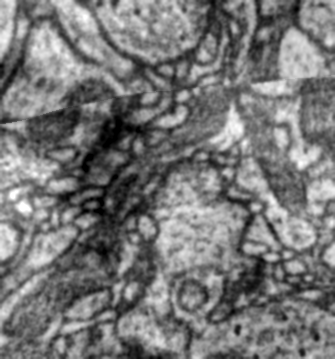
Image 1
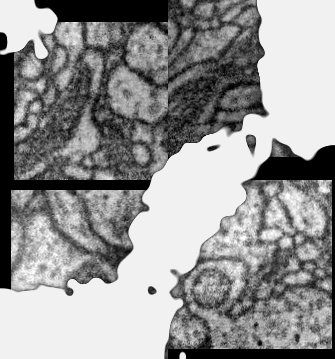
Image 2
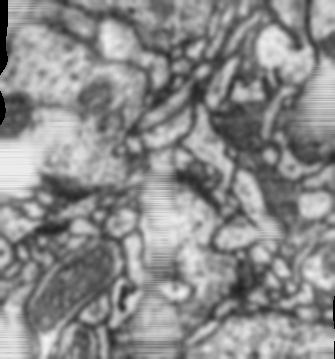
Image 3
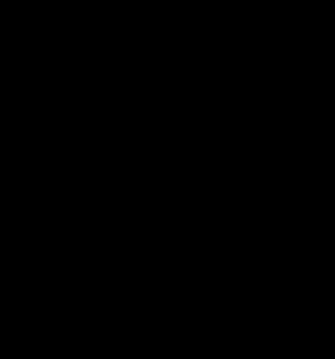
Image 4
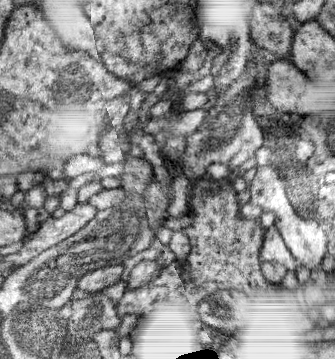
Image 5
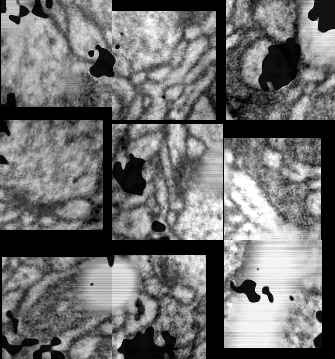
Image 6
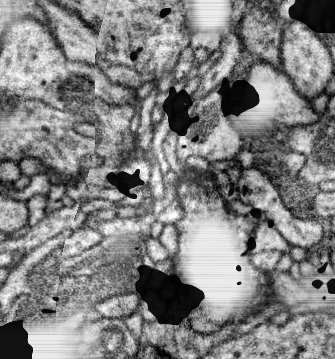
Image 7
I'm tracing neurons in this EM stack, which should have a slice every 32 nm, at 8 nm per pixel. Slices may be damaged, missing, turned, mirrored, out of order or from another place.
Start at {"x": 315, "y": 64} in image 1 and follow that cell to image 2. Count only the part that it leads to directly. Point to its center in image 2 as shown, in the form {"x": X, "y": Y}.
{"x": 128, "y": 95}

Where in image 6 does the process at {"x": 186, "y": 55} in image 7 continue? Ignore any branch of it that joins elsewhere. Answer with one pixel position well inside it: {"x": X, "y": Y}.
{"x": 178, "y": 52}

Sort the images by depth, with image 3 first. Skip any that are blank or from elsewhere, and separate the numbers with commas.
3, 6, 7, 5, 1, 2

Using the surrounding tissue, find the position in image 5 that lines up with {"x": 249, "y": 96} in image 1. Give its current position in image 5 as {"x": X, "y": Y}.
{"x": 271, "y": 108}

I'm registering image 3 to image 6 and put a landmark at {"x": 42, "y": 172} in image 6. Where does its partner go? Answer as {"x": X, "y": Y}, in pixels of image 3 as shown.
{"x": 75, "y": 158}

